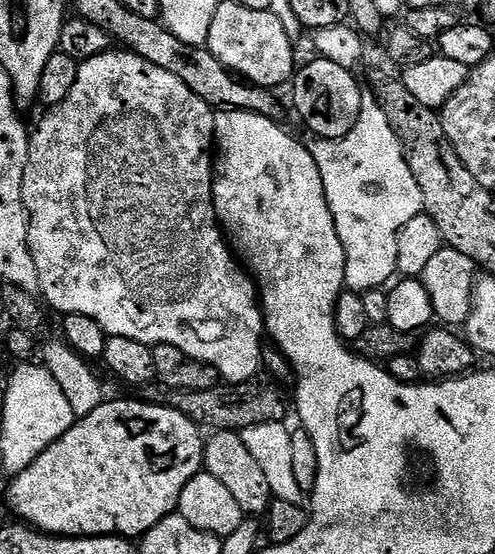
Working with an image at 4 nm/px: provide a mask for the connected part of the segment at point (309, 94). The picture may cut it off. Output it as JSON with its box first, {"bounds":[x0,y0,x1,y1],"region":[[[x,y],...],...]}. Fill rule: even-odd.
{"bounds":[291,58,363,141],"region":[[[313,58],[310,64],[296,69],[291,81],[293,108],[301,120],[322,141],[342,140],[355,126],[361,113],[363,93],[357,85],[354,73],[324,58]]]}

